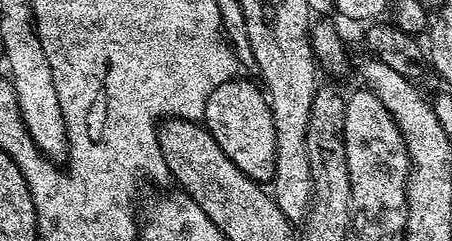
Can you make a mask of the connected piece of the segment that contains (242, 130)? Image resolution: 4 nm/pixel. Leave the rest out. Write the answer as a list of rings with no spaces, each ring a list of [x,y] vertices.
[[[234,79],[215,87],[207,107],[203,124],[210,135],[223,147],[227,159],[239,167],[252,181],[269,183],[275,171],[275,127],[266,94],[256,84]]]

